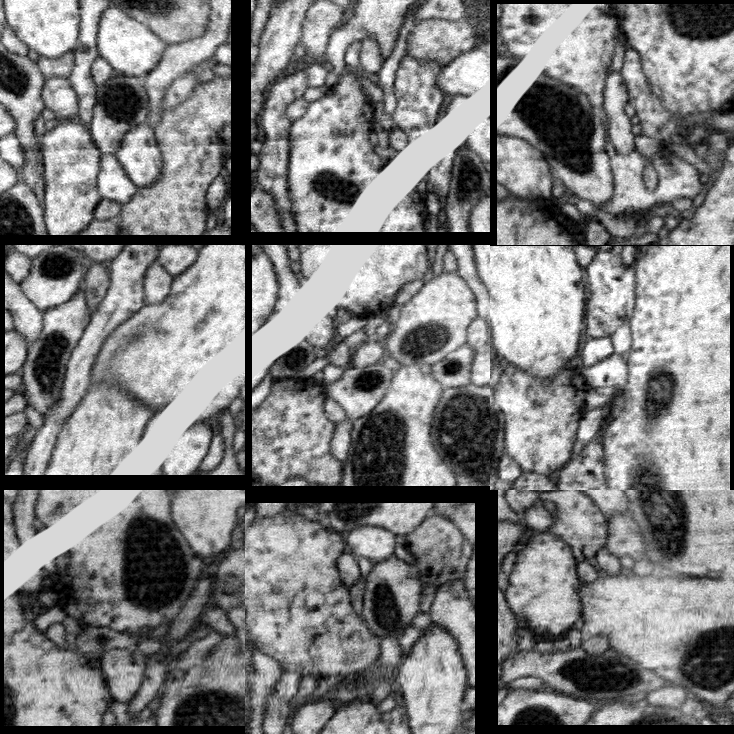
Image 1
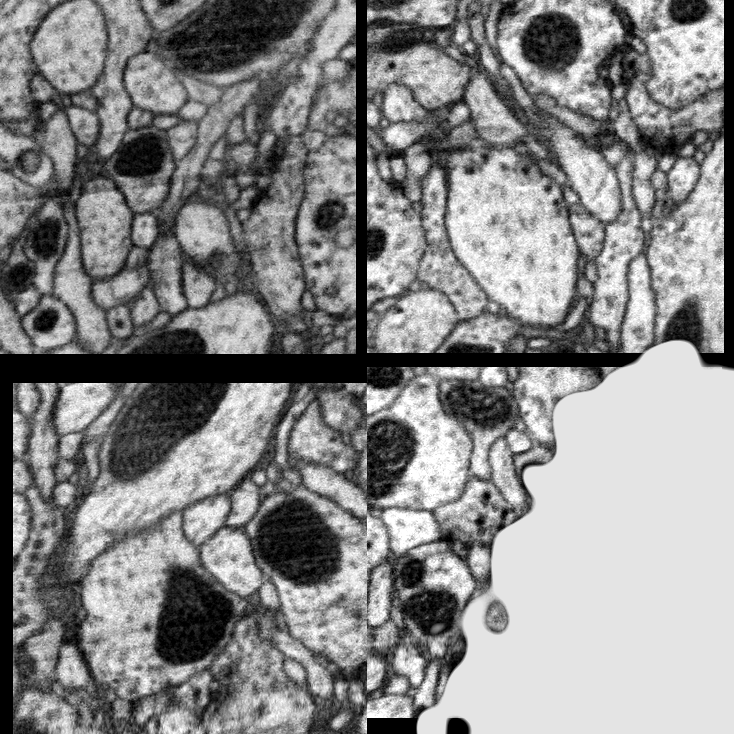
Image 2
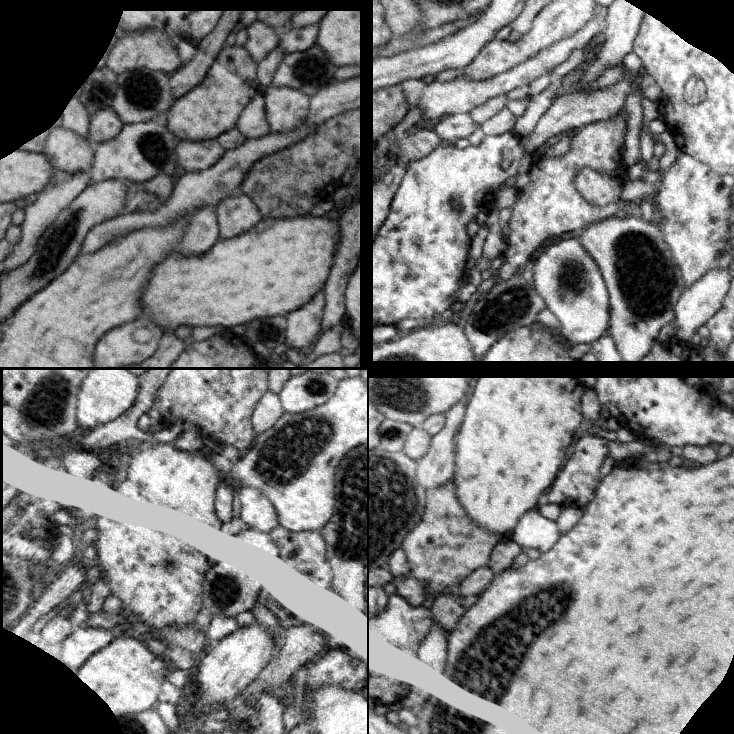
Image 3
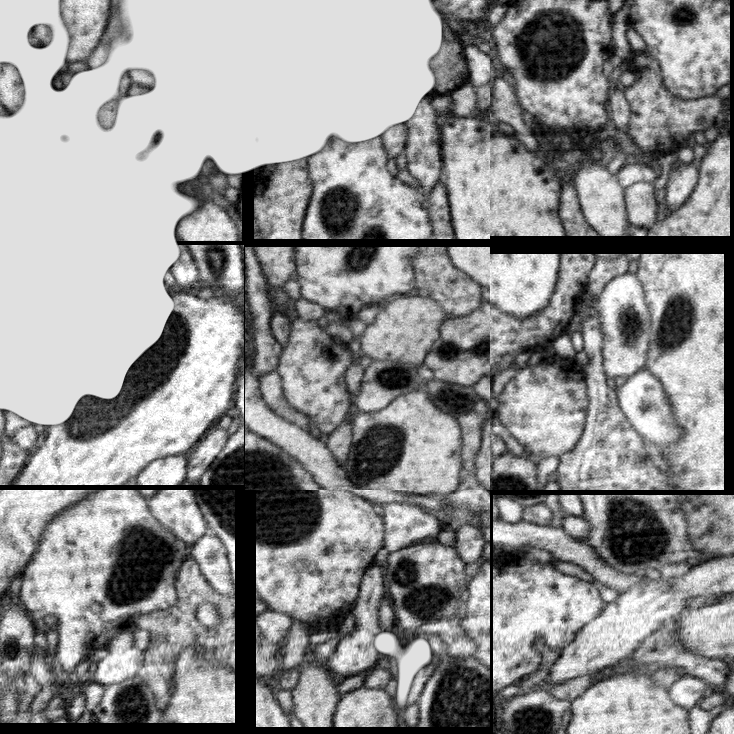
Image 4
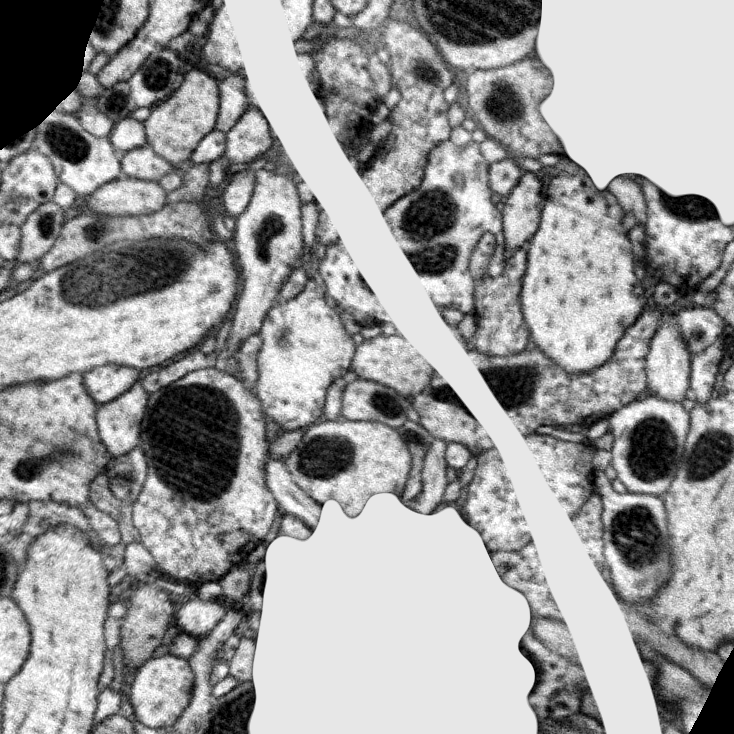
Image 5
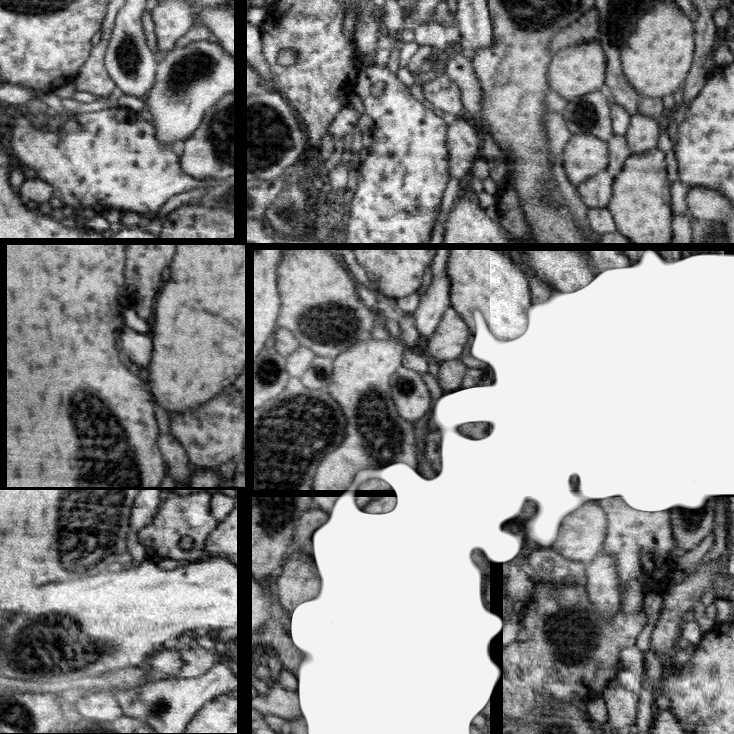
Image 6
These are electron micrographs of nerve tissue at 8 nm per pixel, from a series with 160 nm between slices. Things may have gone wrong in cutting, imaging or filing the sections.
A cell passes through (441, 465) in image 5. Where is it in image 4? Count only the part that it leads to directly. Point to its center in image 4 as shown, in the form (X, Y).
(489, 463)

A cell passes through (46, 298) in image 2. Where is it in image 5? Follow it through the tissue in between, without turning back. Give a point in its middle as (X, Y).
(84, 163)

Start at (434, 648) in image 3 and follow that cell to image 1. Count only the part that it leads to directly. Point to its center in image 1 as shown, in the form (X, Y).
(625, 539)

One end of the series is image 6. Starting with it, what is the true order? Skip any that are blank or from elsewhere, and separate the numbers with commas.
6, 3, 1, 2, 4, 5

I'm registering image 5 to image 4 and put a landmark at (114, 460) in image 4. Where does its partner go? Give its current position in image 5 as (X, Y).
(85, 336)

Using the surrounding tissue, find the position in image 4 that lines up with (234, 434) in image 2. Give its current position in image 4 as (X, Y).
(197, 387)

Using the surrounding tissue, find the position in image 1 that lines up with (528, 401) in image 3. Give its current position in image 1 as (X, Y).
(521, 267)

